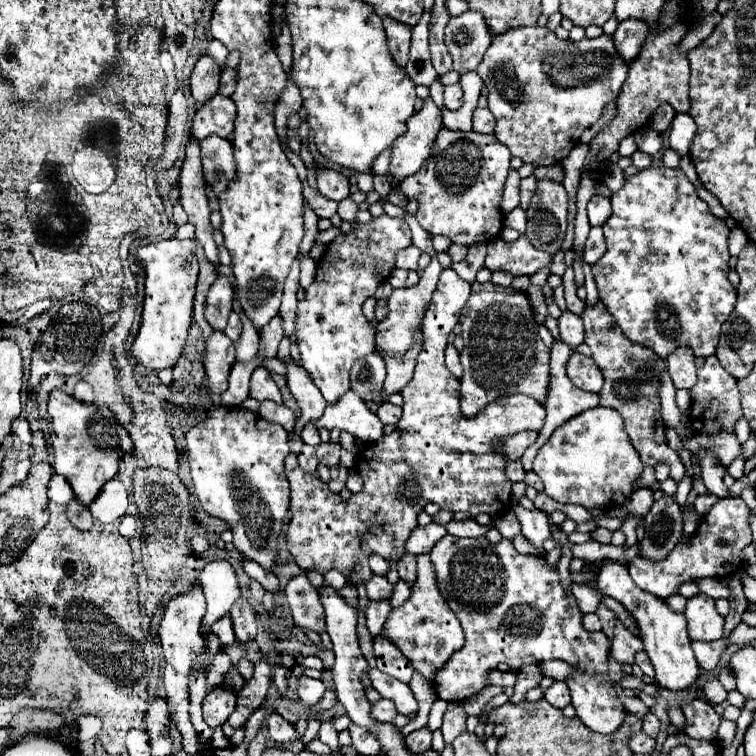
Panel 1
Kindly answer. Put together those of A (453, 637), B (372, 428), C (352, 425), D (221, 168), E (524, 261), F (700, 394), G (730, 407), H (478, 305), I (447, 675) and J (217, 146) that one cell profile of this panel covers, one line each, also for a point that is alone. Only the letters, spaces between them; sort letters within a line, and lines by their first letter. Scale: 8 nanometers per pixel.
A
B C
D J
E
F G
H
I

